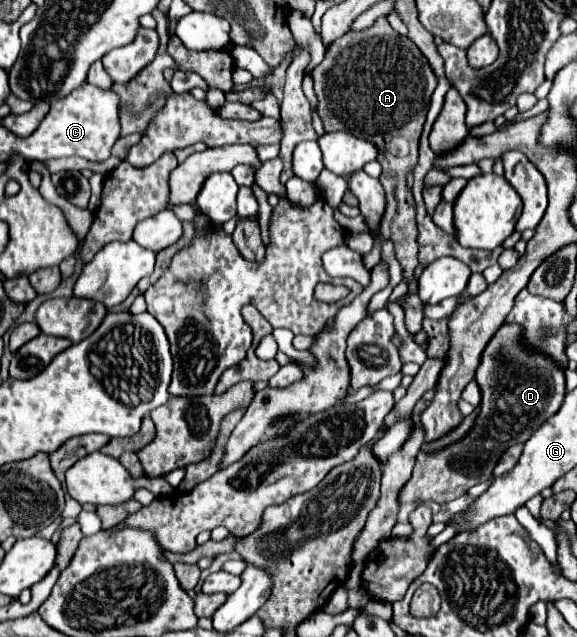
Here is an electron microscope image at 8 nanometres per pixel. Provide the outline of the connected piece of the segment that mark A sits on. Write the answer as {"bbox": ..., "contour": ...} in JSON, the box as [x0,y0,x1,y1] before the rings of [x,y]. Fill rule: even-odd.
{"bbox":[312,17,436,295],"contour":[[[380,17],[372,27],[364,29],[364,31],[350,31],[346,33],[342,39],[334,41],[328,49],[326,49],[326,57],[324,61],[312,71],[312,79],[314,79],[314,91],[318,97],[318,113],[322,117],[324,129],[328,133],[338,131],[338,129],[346,129],[352,131],[354,135],[374,141],[378,145],[378,161],[382,165],[382,175],[380,175],[380,183],[386,191],[386,211],[380,223],[380,235],[390,235],[390,239],[394,241],[394,249],[396,249],[396,257],[402,265],[402,281],[408,283],[408,291],[406,295],[418,293],[418,279],[414,275],[416,267],[418,267],[418,229],[416,229],[416,207],[414,207],[414,199],[410,189],[406,187],[406,175],[414,169],[416,161],[418,161],[418,139],[422,133],[422,125],[426,121],[426,111],[430,105],[430,97],[436,89],[436,75],[432,73],[426,57],[420,53],[420,49],[408,39],[398,35],[384,17]]]}

